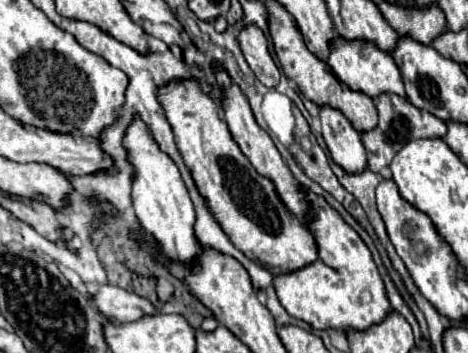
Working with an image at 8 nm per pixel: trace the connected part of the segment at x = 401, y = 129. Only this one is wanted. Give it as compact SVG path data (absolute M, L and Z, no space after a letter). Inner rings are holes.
M380 95L376 99L376 109L380 115L378 127L362 133L362 143L364 143L366 153L368 153L368 169L374 173L388 167L392 163L396 151L404 143L408 143L412 139L442 139L448 131L444 121L432 117L430 113L420 113L420 109L416 109L412 103L408 103L406 99L396 97L396 95Z

